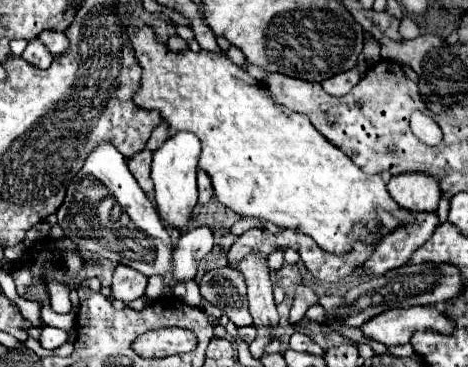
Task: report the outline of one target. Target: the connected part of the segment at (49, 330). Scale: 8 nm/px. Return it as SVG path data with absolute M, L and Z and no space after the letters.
M43 325L43 327L41 327L41 335L39 335L39 343L41 343L41 347L45 347L45 349L57 349L57 347L61 347L63 343L67 343L67 333L61 331L61 329Z

